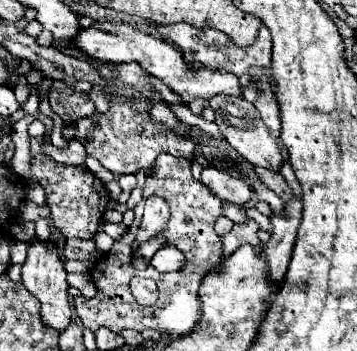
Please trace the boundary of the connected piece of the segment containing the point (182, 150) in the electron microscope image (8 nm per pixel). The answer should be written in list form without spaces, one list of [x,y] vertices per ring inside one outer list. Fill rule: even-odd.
[[[128,62],[124,66],[102,64],[98,72],[108,82],[110,108],[104,114],[96,112],[94,116],[84,116],[74,122],[78,130],[76,140],[84,144],[90,156],[94,156],[114,176],[134,174],[142,168],[152,168],[160,152],[194,160],[194,150],[196,150],[194,142],[188,142],[188,138],[176,138],[172,130],[156,130],[156,126],[152,126],[152,116],[148,114],[150,108],[148,100],[150,94],[160,96],[160,92],[150,84],[152,76],[142,66],[136,66],[136,62]]]

